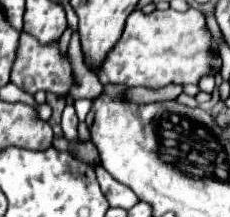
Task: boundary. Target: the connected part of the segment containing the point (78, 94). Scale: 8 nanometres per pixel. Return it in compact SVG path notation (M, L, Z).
M75 32L71 36L71 44L69 44L69 62L71 62L71 70L73 70L73 80L75 84L69 90L69 96L75 98L89 98L93 100L95 96L101 94L101 82L99 78L85 68L83 64L83 52L81 52L81 44L79 44L79 34Z

